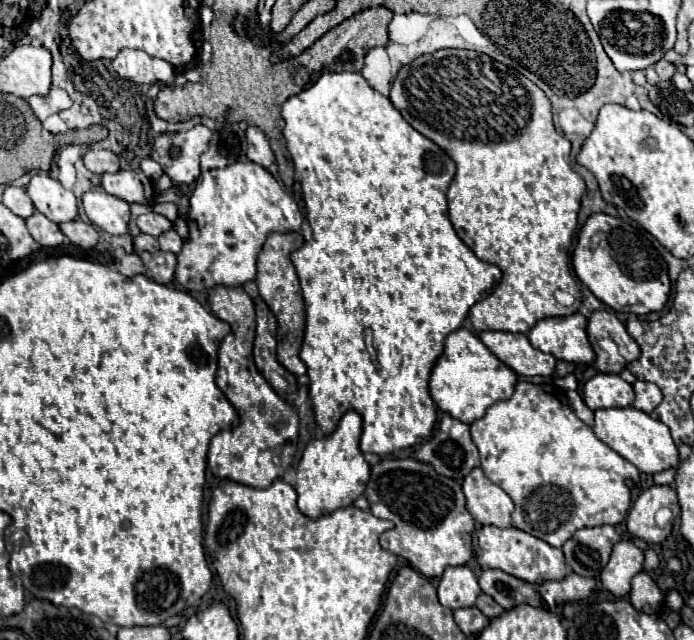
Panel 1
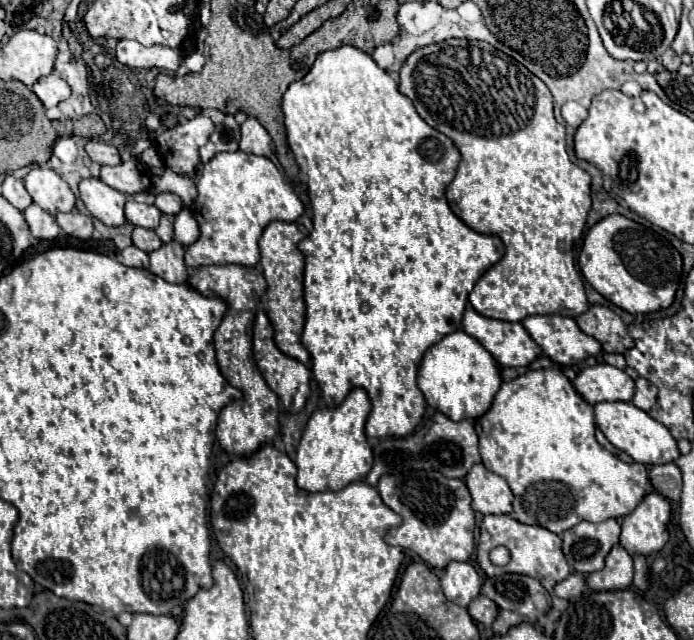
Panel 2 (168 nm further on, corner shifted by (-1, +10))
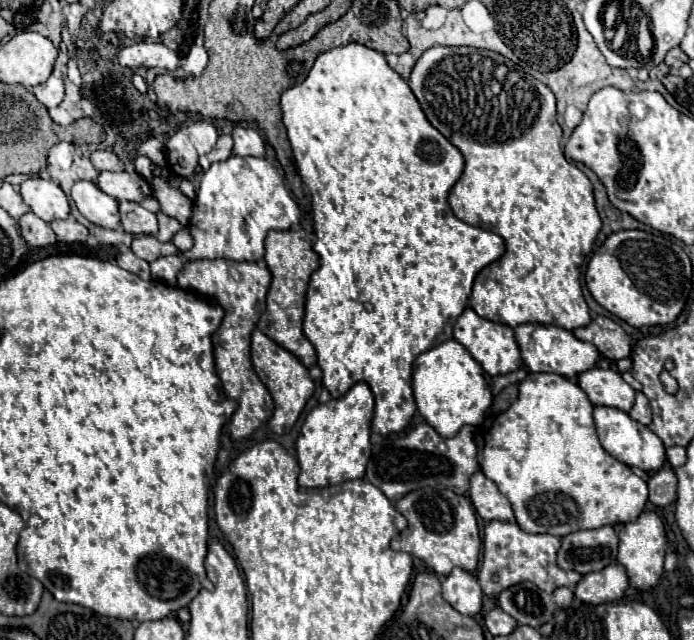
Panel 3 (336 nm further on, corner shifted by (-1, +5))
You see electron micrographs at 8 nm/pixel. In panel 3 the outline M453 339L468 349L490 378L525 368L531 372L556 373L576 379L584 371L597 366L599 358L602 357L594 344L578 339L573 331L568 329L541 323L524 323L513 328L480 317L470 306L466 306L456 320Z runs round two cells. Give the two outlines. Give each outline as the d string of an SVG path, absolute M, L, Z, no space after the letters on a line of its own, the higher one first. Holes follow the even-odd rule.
M466 306L456 320L453 328L453 339L468 349L470 355L482 365L482 369L490 378L507 375L507 373L513 373L517 369L523 368L522 355L518 341L516 341L514 328L480 317L470 306Z
M524 323L514 328L516 341L522 355L523 368L531 372L556 373L569 379L588 369L597 366L601 356L594 344L578 339L573 331L556 327L556 325L543 325L541 323Z

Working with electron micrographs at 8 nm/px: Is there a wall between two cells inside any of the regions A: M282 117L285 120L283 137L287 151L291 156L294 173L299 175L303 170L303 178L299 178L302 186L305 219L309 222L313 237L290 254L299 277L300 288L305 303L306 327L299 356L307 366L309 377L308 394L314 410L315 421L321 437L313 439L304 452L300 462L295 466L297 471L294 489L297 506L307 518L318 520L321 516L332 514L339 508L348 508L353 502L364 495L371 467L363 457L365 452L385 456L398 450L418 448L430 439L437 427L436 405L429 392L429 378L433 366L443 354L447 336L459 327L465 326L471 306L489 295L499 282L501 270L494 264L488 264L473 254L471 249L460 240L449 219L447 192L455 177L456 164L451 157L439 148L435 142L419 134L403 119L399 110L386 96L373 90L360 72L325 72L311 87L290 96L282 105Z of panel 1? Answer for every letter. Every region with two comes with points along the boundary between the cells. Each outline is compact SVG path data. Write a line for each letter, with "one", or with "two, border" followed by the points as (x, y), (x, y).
A: two, border (321, 436), (331, 433), (347, 411), (354, 411), (361, 419), (359, 448), (363, 453)

